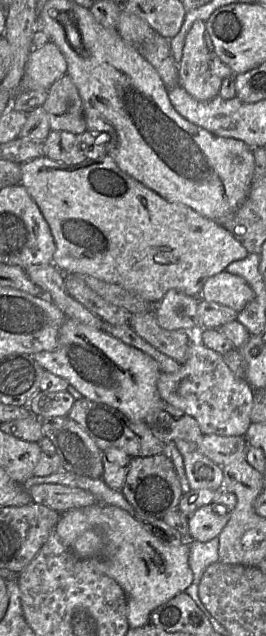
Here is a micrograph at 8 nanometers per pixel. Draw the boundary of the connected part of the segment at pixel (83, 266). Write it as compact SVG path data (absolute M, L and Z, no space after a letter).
M108 155L98 160L86 160L77 165L66 165L47 156L42 156L20 165L22 172L21 185L26 188L40 208L53 235L55 242L53 264L64 273L93 276L102 281L119 285L144 300L157 305L170 289L176 289L189 296L200 296L203 284L208 278L225 271L230 263L244 259L249 254L246 248L234 238L222 223L206 218L183 204L168 202L155 191L123 172Z

